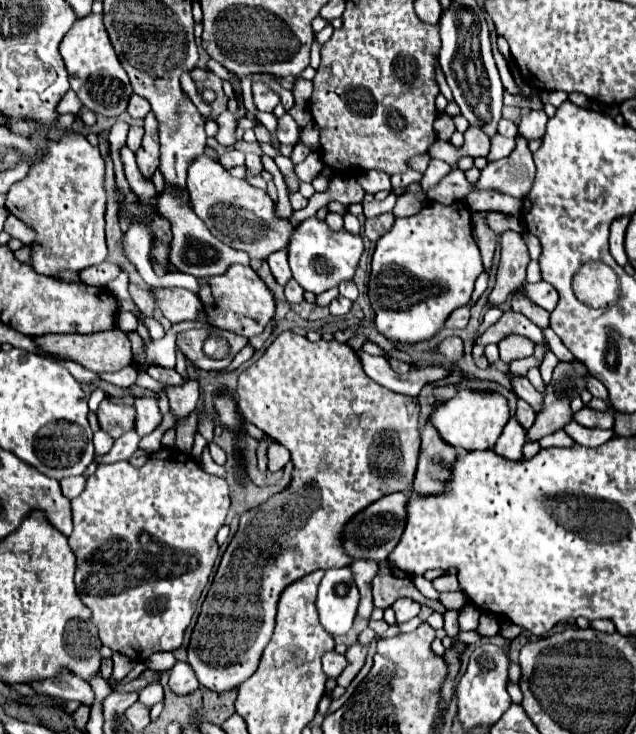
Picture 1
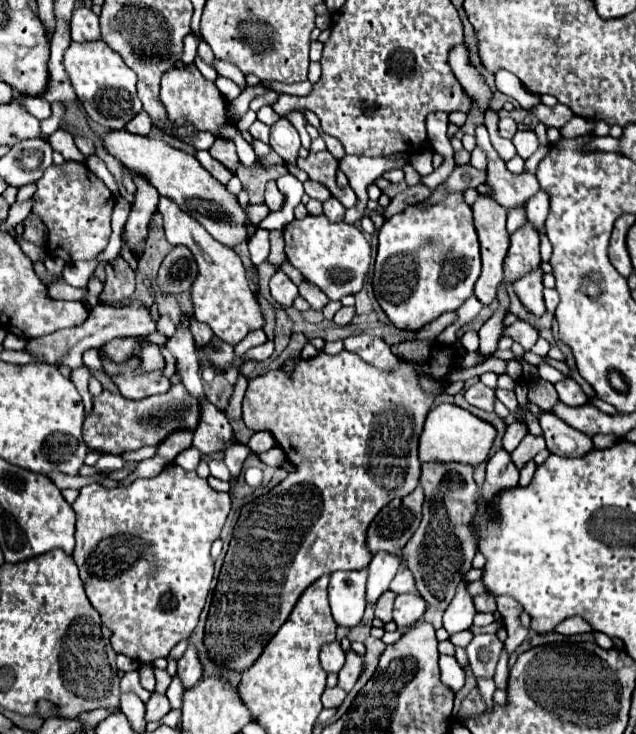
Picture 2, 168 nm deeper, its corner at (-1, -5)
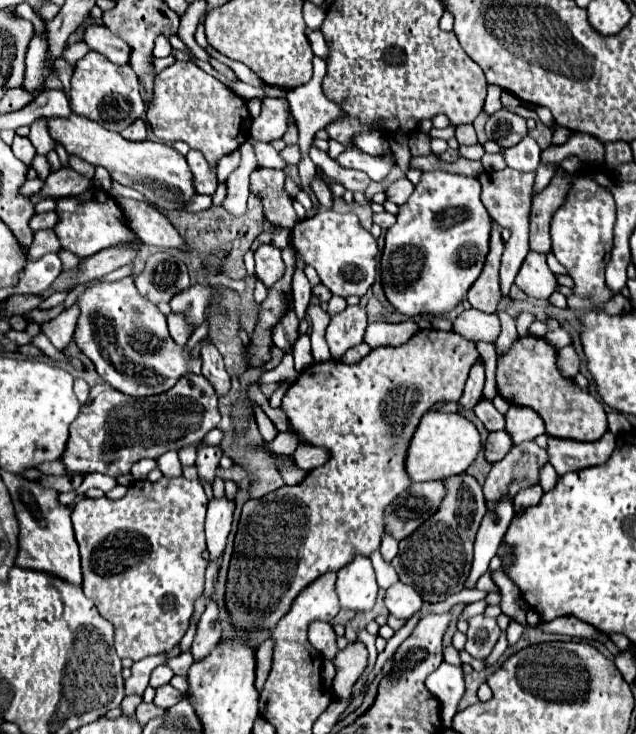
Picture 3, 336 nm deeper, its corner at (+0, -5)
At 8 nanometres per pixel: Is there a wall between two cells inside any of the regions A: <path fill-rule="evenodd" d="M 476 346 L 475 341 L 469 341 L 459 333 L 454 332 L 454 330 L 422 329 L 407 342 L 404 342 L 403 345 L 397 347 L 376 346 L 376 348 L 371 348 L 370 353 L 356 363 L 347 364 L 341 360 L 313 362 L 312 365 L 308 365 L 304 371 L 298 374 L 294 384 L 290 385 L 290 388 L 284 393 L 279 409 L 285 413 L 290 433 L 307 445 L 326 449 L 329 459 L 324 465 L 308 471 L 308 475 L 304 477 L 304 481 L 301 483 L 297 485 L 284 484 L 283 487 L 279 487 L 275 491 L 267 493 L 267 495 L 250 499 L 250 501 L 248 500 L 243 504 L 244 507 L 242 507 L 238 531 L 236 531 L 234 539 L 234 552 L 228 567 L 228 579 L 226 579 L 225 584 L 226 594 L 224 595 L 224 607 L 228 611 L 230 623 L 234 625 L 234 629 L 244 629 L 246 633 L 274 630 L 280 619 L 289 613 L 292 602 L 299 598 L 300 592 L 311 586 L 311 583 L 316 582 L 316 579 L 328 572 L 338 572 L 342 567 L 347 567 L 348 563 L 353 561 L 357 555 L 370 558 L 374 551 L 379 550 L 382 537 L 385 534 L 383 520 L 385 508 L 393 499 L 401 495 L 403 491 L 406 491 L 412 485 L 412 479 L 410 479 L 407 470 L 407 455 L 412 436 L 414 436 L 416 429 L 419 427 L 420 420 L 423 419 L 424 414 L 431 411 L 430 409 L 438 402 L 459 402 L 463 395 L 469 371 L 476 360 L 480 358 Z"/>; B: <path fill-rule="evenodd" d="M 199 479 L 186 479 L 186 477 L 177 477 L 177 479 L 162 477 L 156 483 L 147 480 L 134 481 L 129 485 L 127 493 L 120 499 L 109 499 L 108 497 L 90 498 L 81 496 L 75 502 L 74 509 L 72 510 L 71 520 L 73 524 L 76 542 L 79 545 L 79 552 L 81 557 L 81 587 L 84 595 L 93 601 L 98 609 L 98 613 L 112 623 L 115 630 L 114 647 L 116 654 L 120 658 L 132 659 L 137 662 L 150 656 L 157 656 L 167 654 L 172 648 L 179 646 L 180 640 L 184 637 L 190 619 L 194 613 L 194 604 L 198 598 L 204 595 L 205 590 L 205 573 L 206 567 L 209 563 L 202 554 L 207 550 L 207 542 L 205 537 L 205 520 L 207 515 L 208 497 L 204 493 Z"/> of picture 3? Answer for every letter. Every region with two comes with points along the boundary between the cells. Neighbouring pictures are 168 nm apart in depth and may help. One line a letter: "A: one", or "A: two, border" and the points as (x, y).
A: one
B: one

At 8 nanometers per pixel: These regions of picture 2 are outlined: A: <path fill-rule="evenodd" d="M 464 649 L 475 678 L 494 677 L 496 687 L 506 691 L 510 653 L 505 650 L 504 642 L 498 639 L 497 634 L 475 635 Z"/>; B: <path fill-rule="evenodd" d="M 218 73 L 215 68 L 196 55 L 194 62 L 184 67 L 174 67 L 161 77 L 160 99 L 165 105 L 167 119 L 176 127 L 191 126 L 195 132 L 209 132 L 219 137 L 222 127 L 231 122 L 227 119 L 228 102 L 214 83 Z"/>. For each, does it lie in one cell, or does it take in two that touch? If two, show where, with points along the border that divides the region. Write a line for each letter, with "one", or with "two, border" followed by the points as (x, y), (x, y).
A: two, border (503, 647), (499, 653), (493, 676)
B: two, border (194, 62), (194, 66), (213, 82)

